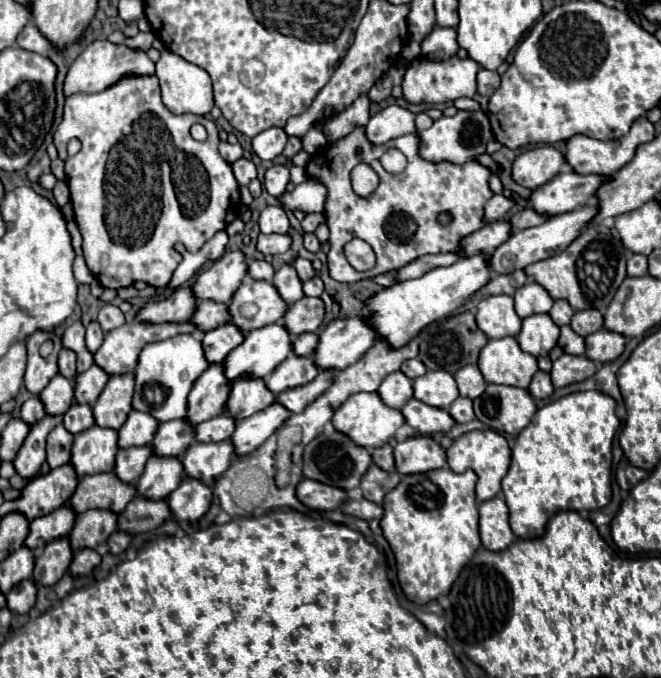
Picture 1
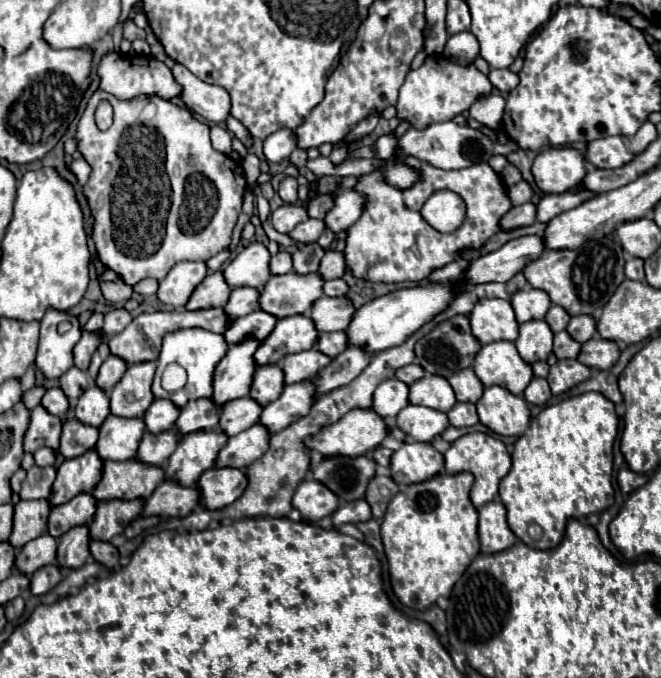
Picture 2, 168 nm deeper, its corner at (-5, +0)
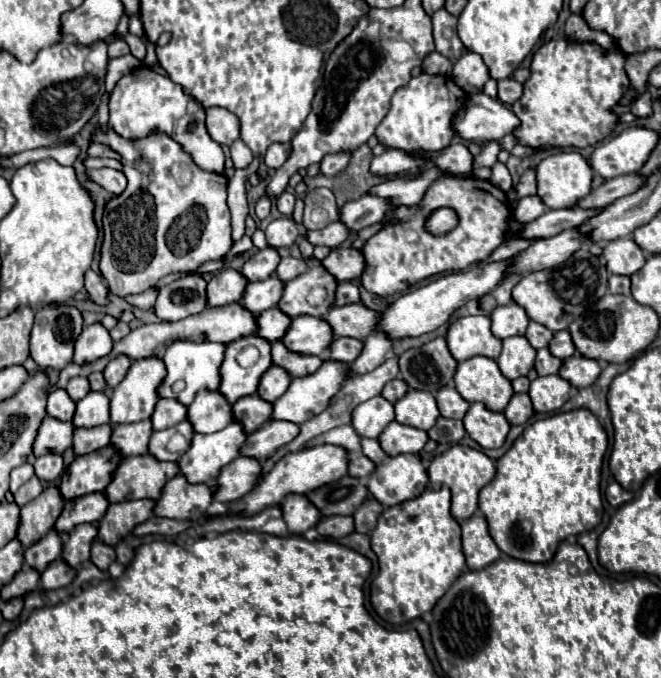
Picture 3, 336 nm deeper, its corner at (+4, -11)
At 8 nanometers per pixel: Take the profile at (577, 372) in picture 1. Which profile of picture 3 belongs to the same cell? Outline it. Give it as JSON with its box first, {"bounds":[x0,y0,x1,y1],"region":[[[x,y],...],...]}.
{"bounds":[529,376,569,412],"region":[[[559,376],[535,378],[529,386],[529,396],[535,412],[553,412],[559,410],[569,400],[569,382]]]}

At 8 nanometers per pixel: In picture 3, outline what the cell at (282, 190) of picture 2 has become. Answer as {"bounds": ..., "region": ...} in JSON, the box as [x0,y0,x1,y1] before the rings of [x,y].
{"bounds":[277,192,295,216],"region":[[[283,192],[279,198],[277,198],[277,208],[281,214],[285,216],[291,216],[293,214],[293,208],[295,208],[295,196],[291,192]]]}

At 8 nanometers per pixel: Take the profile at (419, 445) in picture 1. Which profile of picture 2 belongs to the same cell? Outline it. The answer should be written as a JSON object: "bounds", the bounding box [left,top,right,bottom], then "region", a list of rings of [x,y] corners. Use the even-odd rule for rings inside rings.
{"bounds":[390,443,444,483],"region":[[[404,443],[390,459],[390,471],[398,483],[418,483],[438,475],[444,469],[444,455],[432,443]],[[398,473],[398,475],[396,475]]]}

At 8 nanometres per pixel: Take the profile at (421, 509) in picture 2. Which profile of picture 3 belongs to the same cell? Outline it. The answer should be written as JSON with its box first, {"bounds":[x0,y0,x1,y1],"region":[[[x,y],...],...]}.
{"bounds":[369,488,465,624],"region":[[[449,488],[425,490],[421,496],[401,502],[397,506],[385,508],[379,516],[379,524],[371,534],[371,548],[379,560],[379,576],[371,582],[369,602],[375,612],[389,624],[405,624],[419,618],[423,612],[433,610],[433,604],[449,590],[453,580],[465,570],[465,556],[461,552],[461,530],[453,520],[451,512],[451,492]]]}

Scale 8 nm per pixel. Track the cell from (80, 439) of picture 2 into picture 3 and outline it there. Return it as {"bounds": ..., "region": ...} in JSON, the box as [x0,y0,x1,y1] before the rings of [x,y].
{"bounds":[73,424,113,456],"region":[[[101,424],[101,426],[95,426],[95,428],[77,428],[73,448],[75,448],[77,456],[89,454],[89,452],[109,444],[111,434],[113,434],[113,424]]]}

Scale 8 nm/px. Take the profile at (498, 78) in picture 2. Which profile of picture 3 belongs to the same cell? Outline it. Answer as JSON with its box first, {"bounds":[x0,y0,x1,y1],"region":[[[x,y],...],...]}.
{"bounds":[499,78,523,104],"region":[[[505,78],[499,80],[499,100],[503,104],[515,104],[523,94],[523,84],[513,80],[513,78]]]}

